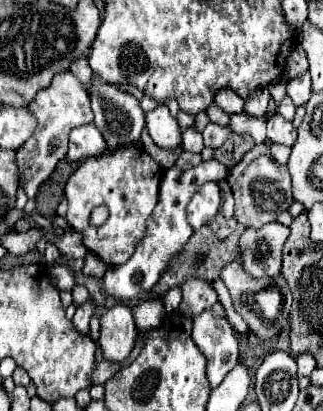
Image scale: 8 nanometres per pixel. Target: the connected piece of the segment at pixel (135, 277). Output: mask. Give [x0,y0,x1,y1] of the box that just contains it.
[101,160,227,302]

